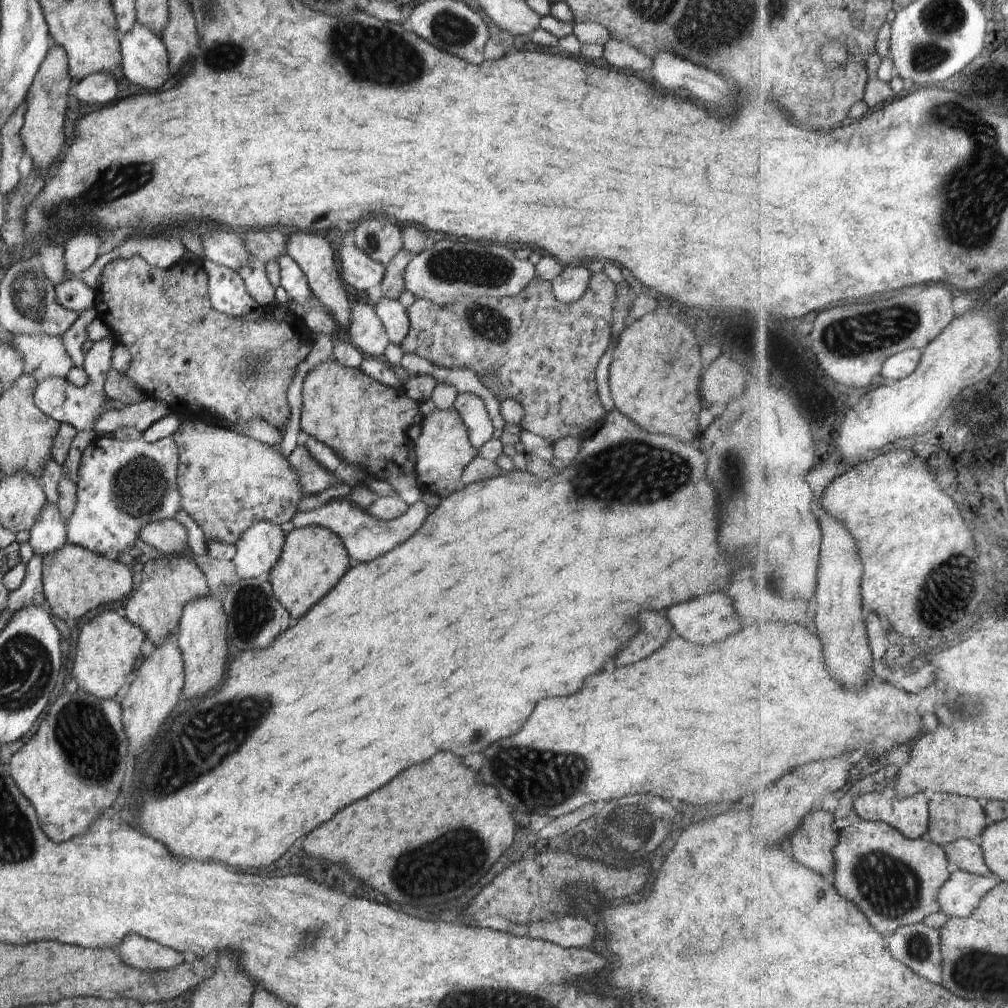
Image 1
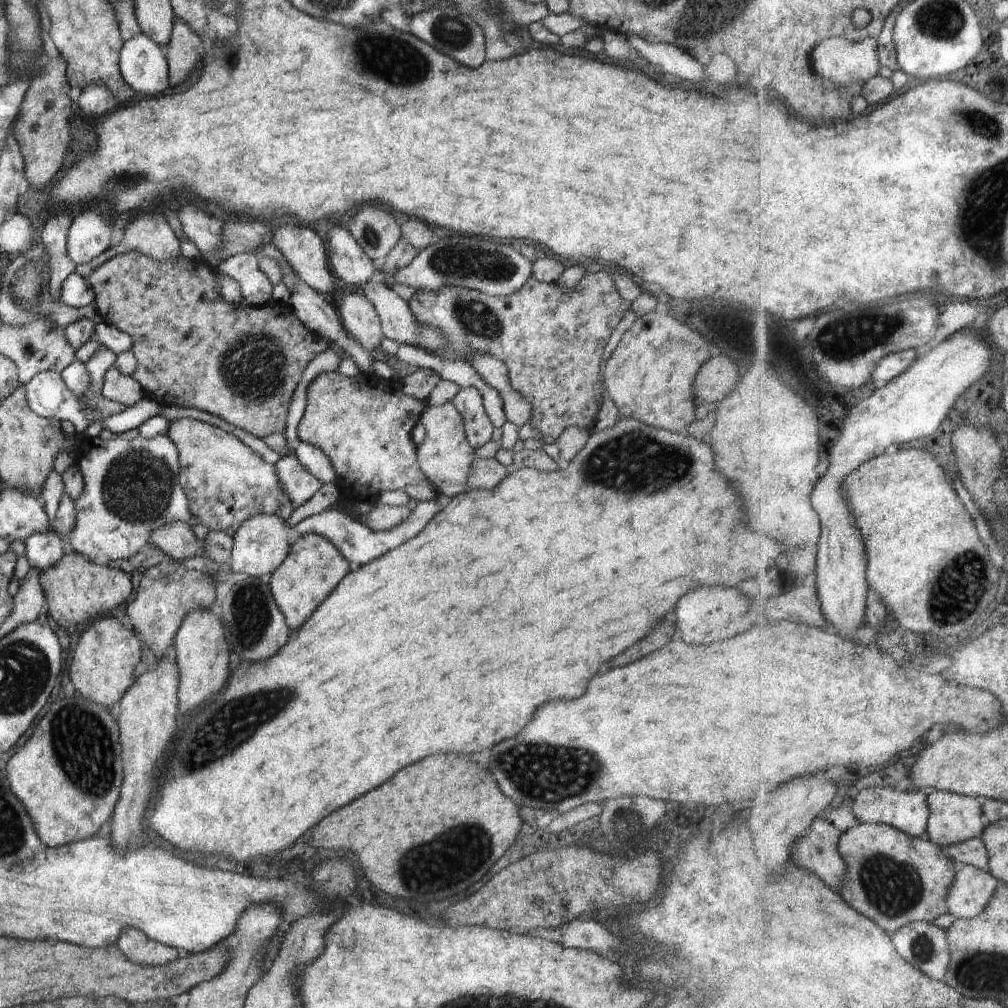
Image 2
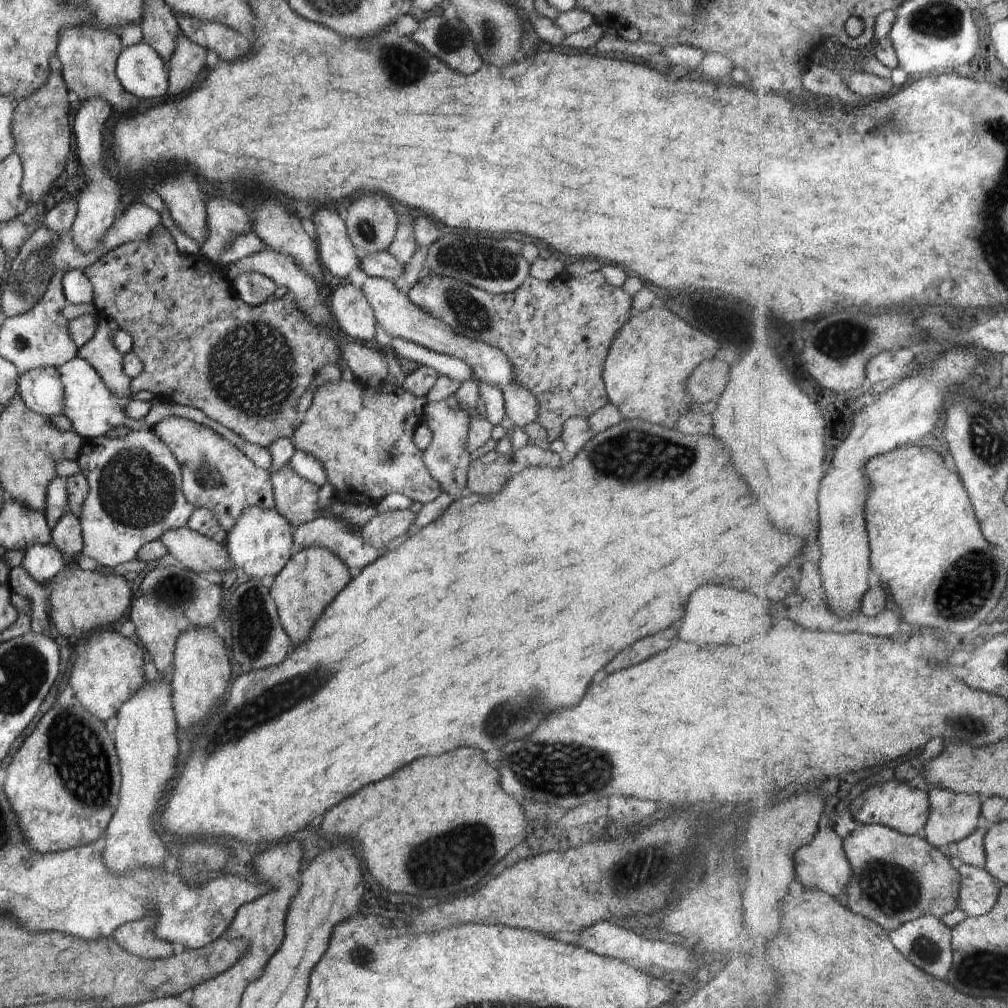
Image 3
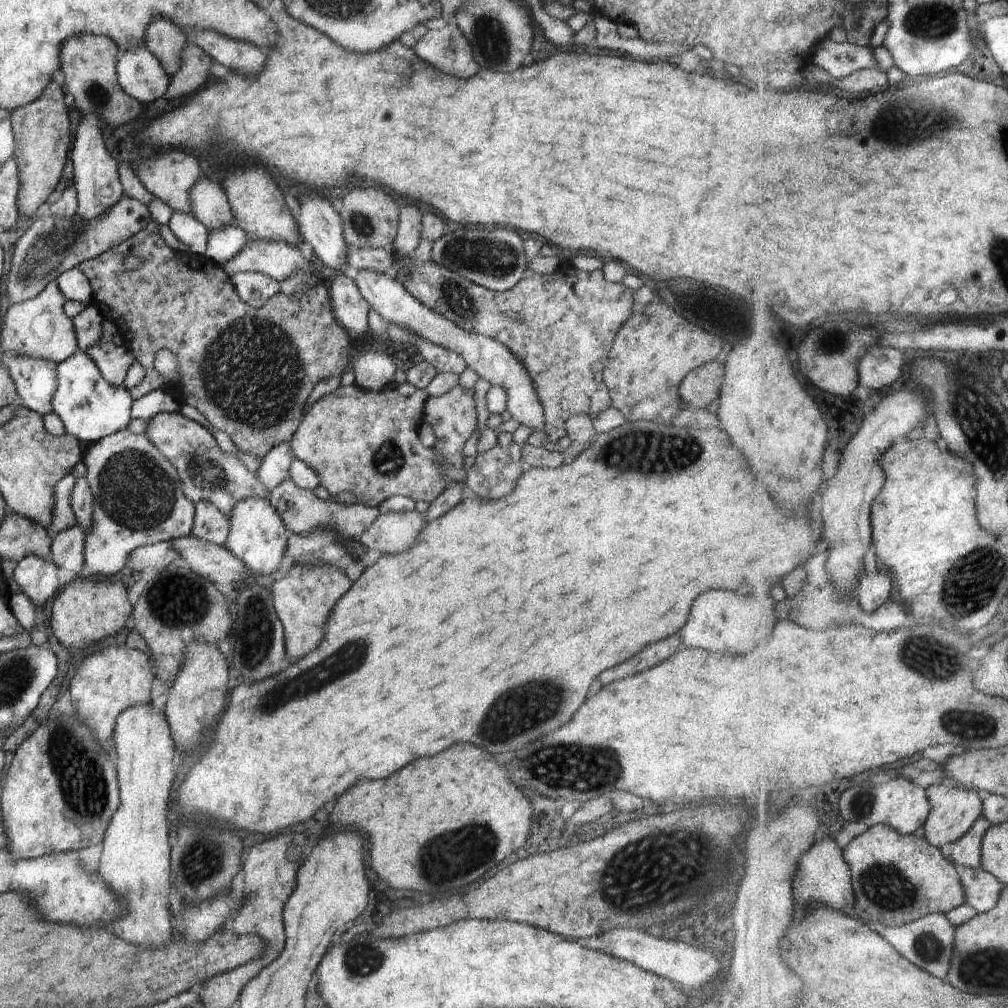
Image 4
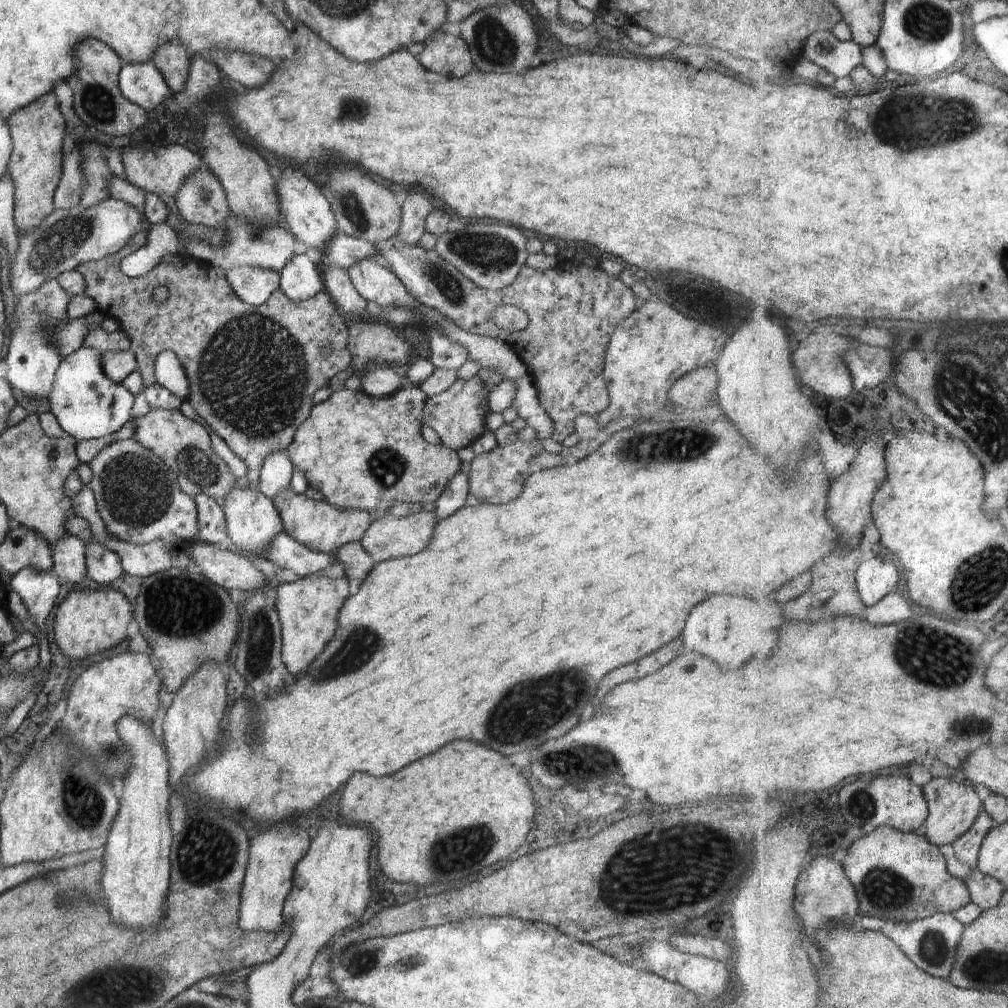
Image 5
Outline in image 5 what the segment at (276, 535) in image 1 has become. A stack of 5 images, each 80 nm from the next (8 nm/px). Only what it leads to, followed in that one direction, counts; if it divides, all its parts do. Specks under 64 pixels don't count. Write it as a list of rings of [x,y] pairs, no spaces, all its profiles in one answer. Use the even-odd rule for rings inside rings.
[[[234,485],[233,489],[225,496],[222,508],[227,520],[228,538],[232,541],[232,545],[248,553],[248,558],[260,555],[265,559],[265,546],[268,546],[269,542],[283,531],[283,522],[273,500],[259,490],[240,489]]]

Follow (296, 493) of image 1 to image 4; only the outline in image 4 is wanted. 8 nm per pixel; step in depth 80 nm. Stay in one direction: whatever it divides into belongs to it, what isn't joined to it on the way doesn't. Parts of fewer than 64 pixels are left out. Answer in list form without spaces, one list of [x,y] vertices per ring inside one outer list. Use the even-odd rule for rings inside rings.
[[[167,412],[154,415],[149,418],[144,434],[147,439],[165,456],[171,465],[175,466],[181,487],[186,498],[190,502],[198,502],[201,499],[213,502],[214,506],[221,510],[228,522],[232,507],[242,499],[260,497],[267,499],[269,493],[265,486],[258,480],[257,473],[250,472],[235,456],[224,452],[218,445],[217,440],[208,428],[204,428],[196,421],[190,420],[180,413]]]

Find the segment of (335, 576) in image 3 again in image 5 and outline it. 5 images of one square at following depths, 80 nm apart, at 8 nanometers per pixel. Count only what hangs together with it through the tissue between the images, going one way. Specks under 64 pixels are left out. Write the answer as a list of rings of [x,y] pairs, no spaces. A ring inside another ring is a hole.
[[[311,574],[291,583],[282,583],[276,590],[276,610],[281,622],[282,662],[293,678],[306,674],[314,658],[326,650],[326,644],[334,638],[338,626],[338,612],[344,601],[351,595],[348,593],[347,578],[334,580],[326,576]]]

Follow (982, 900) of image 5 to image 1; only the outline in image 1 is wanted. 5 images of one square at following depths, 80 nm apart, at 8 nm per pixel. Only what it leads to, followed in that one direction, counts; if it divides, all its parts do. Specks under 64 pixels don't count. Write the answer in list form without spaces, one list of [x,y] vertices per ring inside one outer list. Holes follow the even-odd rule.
[[[954,868],[952,877],[939,894],[942,911],[948,917],[970,918],[978,910],[984,896],[999,884],[991,875]]]

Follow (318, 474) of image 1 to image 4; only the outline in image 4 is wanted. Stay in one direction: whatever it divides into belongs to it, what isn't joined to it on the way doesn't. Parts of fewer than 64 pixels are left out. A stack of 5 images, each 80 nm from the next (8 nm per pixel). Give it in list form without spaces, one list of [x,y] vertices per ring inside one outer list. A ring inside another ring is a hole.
[[[290,478],[273,488],[267,499],[284,521],[286,528],[299,537],[307,537],[318,528],[331,529],[346,542],[350,539],[357,539],[378,518],[376,508],[366,508],[360,503],[344,506],[344,504],[336,504],[336,502],[322,502],[322,500],[318,500],[313,491],[296,486]]]

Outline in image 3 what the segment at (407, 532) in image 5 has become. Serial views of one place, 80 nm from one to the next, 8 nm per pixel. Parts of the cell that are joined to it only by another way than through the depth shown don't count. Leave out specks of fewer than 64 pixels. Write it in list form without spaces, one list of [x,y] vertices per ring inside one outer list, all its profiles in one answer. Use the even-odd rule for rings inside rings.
[[[410,509],[377,513],[358,530],[358,534],[374,548],[384,549],[392,541],[402,538],[415,524],[416,517]]]

